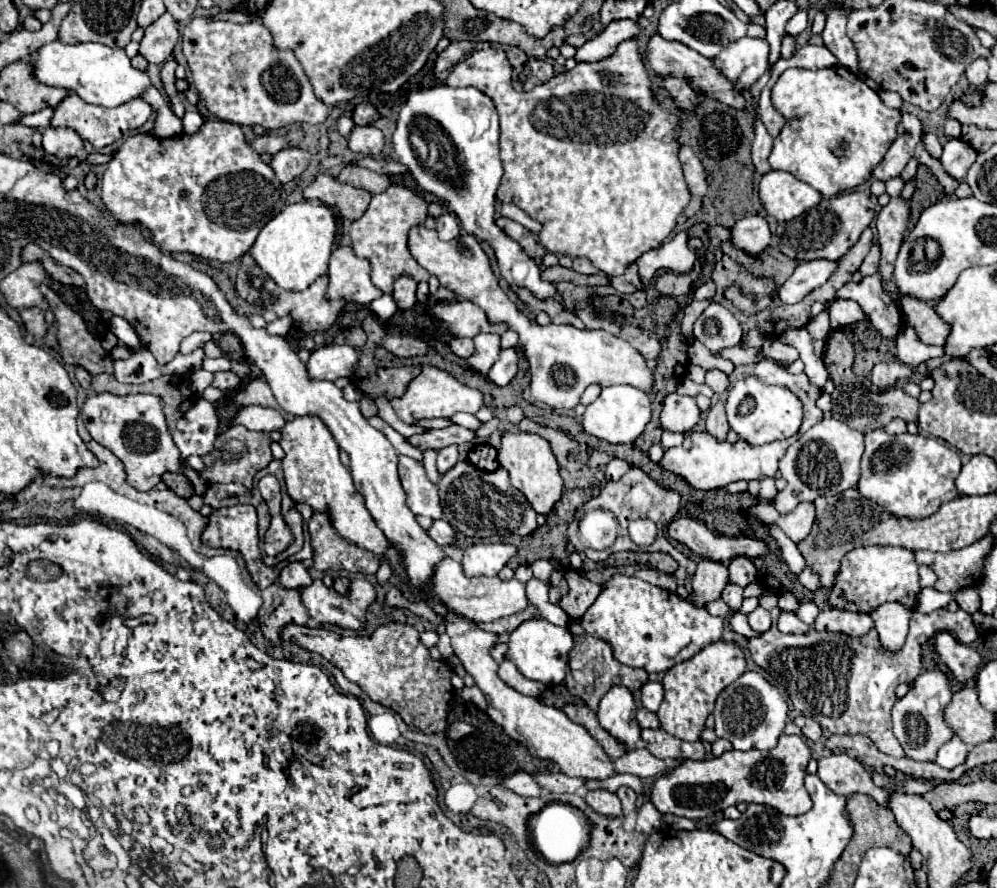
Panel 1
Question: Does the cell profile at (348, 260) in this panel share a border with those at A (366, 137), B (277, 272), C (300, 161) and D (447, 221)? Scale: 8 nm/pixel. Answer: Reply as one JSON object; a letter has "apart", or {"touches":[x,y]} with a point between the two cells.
{"A":"apart","B":{"touches":[329,258]},"C":"apart","D":"apart"}

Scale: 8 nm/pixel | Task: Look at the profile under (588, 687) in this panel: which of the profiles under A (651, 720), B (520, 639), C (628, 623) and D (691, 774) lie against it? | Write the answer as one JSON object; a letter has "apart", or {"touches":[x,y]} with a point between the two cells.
{"A":"apart","B":{"touches":[569,652]},"C":{"touches":[624,663]},"D":"apart"}

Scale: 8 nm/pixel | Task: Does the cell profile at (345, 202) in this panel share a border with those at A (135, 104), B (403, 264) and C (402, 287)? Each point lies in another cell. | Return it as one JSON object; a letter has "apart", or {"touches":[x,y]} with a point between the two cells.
{"A":"apart","B":{"touches":[364,211]},"C":"apart"}

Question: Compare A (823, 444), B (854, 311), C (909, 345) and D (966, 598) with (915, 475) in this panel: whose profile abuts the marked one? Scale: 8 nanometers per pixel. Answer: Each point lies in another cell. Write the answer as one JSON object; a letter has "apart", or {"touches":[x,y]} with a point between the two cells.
{"A":{"touches":[860,460]},"B":"apart","C":"apart","D":"apart"}

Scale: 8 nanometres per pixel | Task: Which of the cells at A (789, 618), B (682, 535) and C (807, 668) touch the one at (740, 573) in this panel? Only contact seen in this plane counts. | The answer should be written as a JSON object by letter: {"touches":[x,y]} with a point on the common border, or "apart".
{"A":"apart","B":{"touches":[739,555]},"C":"apart"}

